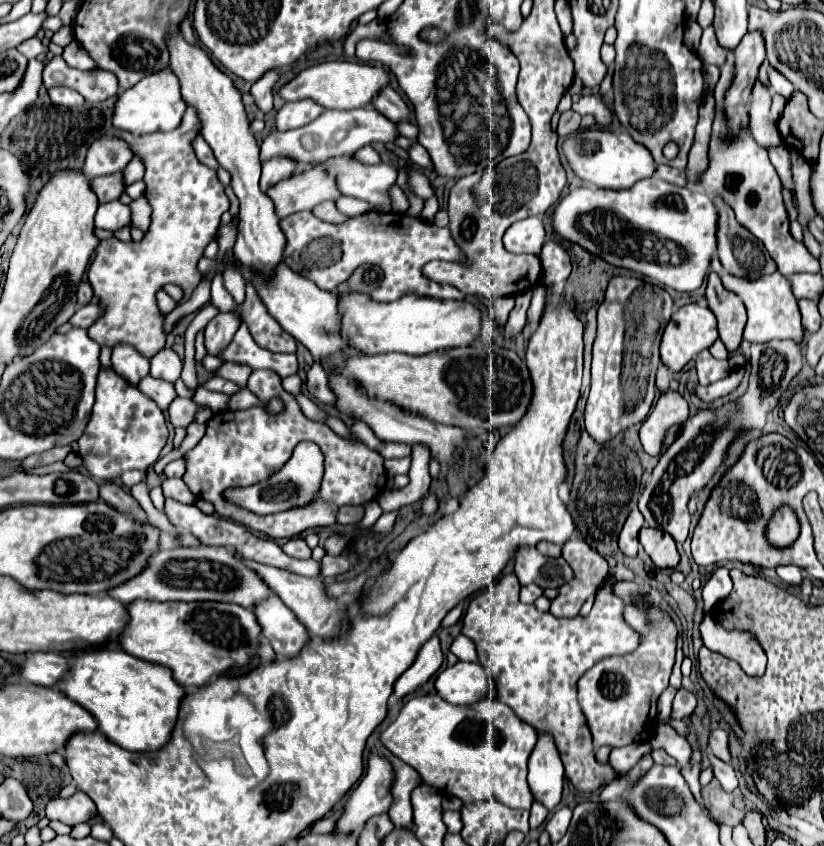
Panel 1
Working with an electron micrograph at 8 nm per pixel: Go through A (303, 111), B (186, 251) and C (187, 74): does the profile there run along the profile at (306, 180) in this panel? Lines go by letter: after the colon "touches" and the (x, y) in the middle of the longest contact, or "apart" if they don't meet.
A: apart
B: apart
C: touches (273, 205)

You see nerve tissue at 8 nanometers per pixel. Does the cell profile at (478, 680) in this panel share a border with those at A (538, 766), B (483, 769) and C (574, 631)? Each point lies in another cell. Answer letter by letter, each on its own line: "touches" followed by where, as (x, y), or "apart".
A: apart
B: touches (462, 705)
C: touches (489, 676)

